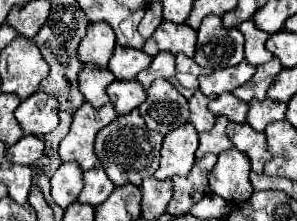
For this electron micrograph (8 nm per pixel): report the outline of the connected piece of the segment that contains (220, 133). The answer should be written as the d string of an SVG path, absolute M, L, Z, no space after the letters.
M216 116L214 128L200 134L200 146L198 146L198 150L196 150L196 158L202 158L206 152L220 154L220 152L232 148L230 138L226 136L226 124L228 124L228 118Z

